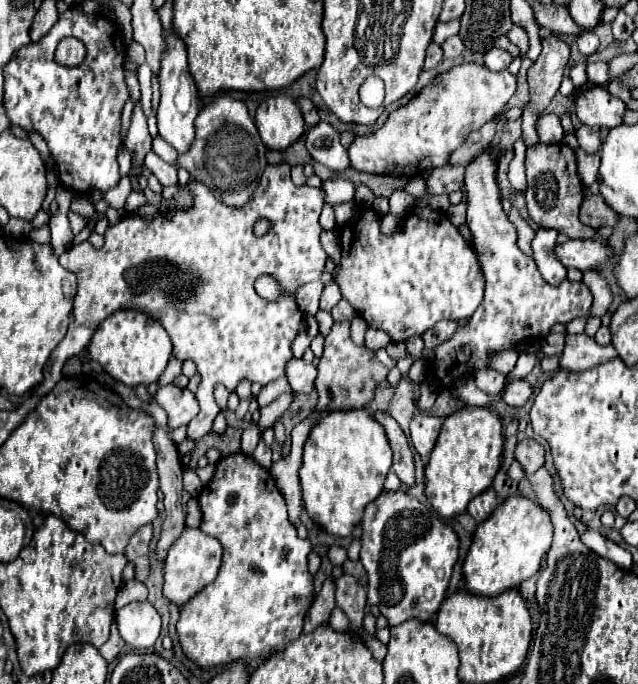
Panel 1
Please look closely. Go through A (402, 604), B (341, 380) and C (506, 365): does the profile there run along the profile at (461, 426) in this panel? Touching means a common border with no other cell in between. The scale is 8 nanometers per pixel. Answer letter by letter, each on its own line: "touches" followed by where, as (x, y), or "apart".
A: touches (436, 512)
B: apart
C: apart

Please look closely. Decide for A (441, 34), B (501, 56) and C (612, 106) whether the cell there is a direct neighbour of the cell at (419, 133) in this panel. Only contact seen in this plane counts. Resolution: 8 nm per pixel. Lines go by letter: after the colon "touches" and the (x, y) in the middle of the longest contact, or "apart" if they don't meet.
A: apart
B: touches (493, 69)
C: apart

